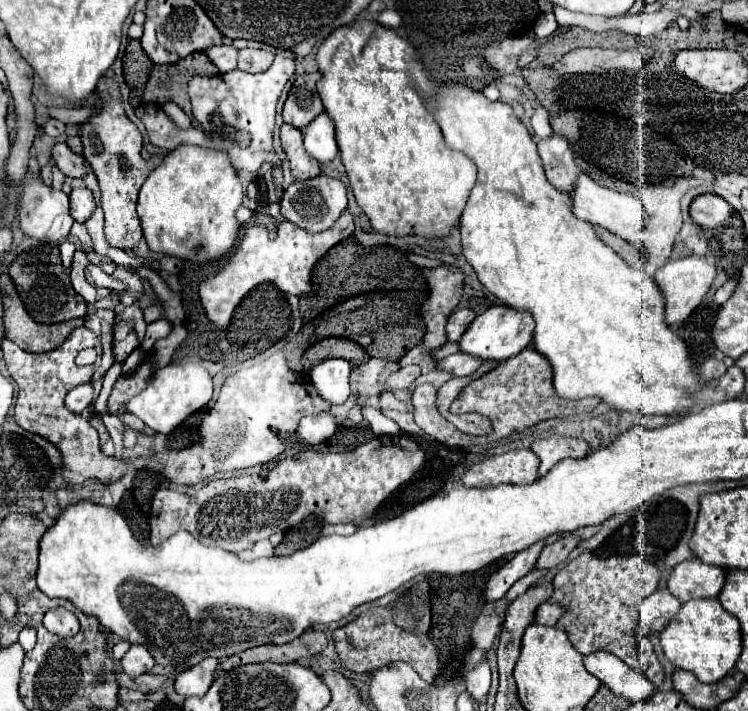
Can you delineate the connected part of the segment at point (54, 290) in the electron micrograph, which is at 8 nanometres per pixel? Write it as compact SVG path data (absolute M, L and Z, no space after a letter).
M38 245L38 247L32 247L32 249L16 255L16 259L12 261L12 265L8 269L8 275L12 277L12 283L20 295L26 311L30 313L30 317L36 323L52 325L52 323L62 323L62 321L70 321L70 319L78 319L78 317L86 315L86 303L72 289L70 269L62 267L58 247Z

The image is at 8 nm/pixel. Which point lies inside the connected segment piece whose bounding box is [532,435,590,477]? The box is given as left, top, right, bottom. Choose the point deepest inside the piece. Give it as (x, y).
(551, 450)

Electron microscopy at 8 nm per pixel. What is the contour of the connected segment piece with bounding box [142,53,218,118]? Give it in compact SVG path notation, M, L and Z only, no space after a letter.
M204 53L188 55L172 65L154 65L142 101L162 105L170 99L192 118L191 102L186 92L187 83L194 75L218 75L218 69Z

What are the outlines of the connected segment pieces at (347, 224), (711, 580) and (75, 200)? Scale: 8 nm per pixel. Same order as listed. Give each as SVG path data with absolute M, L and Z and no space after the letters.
M348 211L342 213L342 217L338 219L338 223L332 229L328 229L324 233L316 233L316 235L310 235L304 229L300 229L288 221L278 225L278 235L274 239L268 237L268 233L262 225L248 227L242 241L238 243L238 247L230 253L226 265L216 275L206 277L200 283L198 295L200 295L200 303L202 303L208 319L218 327L226 327L232 319L236 305L242 301L242 297L250 289L254 289L256 285L266 283L266 281L274 283L284 293L292 293L292 295L308 293L310 273L312 273L316 261L322 259L340 241L346 241L348 237L352 237L352 233L354 233L354 221Z
M690 559L678 563L668 577L668 591L682 603L690 599L718 597L722 591L726 573L722 567L702 563L700 559Z
M78 187L78 189L72 189L70 193L70 211L72 211L72 217L78 221L78 223L84 223L92 213L94 213L94 197L92 197L92 191L86 189L86 187Z

